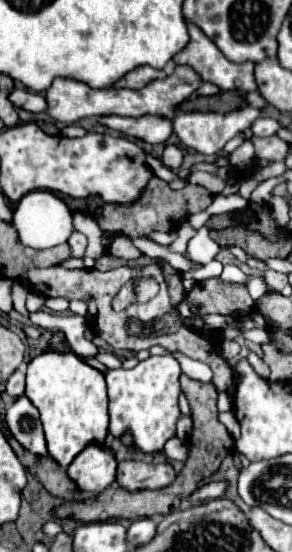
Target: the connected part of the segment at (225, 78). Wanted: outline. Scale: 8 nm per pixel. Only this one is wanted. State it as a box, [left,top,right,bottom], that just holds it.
[172,22,258,92]

